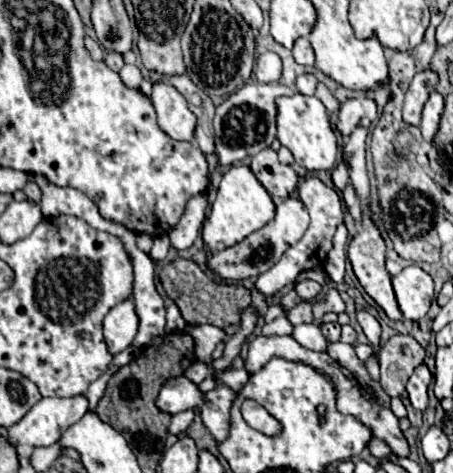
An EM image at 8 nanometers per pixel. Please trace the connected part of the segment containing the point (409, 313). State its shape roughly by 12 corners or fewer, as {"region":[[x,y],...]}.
{"region":[[418,265],[392,277],[404,319],[428,313],[434,283]]}

